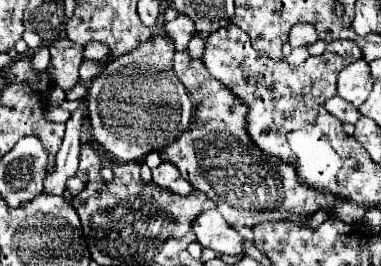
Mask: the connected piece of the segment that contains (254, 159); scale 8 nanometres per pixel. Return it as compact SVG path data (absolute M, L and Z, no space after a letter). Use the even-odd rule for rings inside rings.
M187 51L175 53L173 69L191 97L195 113L189 129L159 155L163 161L173 163L193 189L215 201L227 225L243 239L253 241L251 227L255 227L255 223L301 223L307 215L323 207L331 207L337 201L333 195L311 191L305 183L299 183L295 169L287 167L287 163L279 163L279 159L271 159L269 155L263 155L263 151L257 151L245 131L247 107L243 107L243 103L239 103L223 83L215 81L201 61L191 61Z

